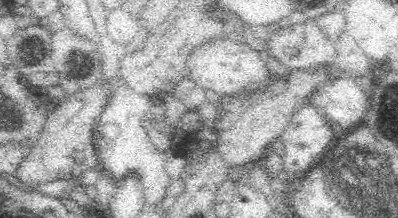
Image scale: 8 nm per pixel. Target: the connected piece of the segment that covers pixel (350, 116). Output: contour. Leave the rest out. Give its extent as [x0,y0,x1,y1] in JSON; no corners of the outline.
[313,80,367,128]

